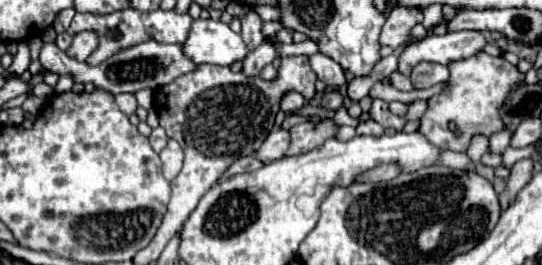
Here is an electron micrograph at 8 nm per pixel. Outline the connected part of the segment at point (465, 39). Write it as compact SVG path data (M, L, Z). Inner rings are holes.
M457 31L447 35L429 35L421 41L409 43L401 57L397 71L403 75L411 75L411 69L423 61L447 65L455 59L465 59L479 53L485 45L485 35L479 31Z

